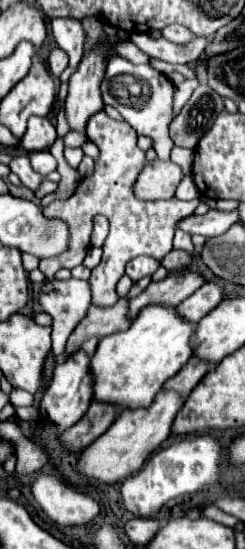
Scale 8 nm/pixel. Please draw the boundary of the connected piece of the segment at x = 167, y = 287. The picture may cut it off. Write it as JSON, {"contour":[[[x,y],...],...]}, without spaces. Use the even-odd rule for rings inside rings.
{"contour":[[[188,270],[168,274],[164,280],[152,282],[140,296],[130,300],[128,318],[134,320],[138,312],[150,304],[180,304],[192,292],[196,292],[196,288],[200,288],[202,284],[204,284],[204,278]]]}

